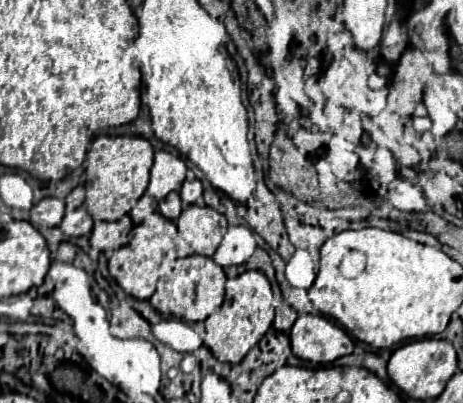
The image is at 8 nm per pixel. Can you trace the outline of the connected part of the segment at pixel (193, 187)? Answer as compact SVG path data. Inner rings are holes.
M186 181L182 191L180 191L180 197L182 197L184 205L198 205L198 203L202 203L202 185L198 181Z

